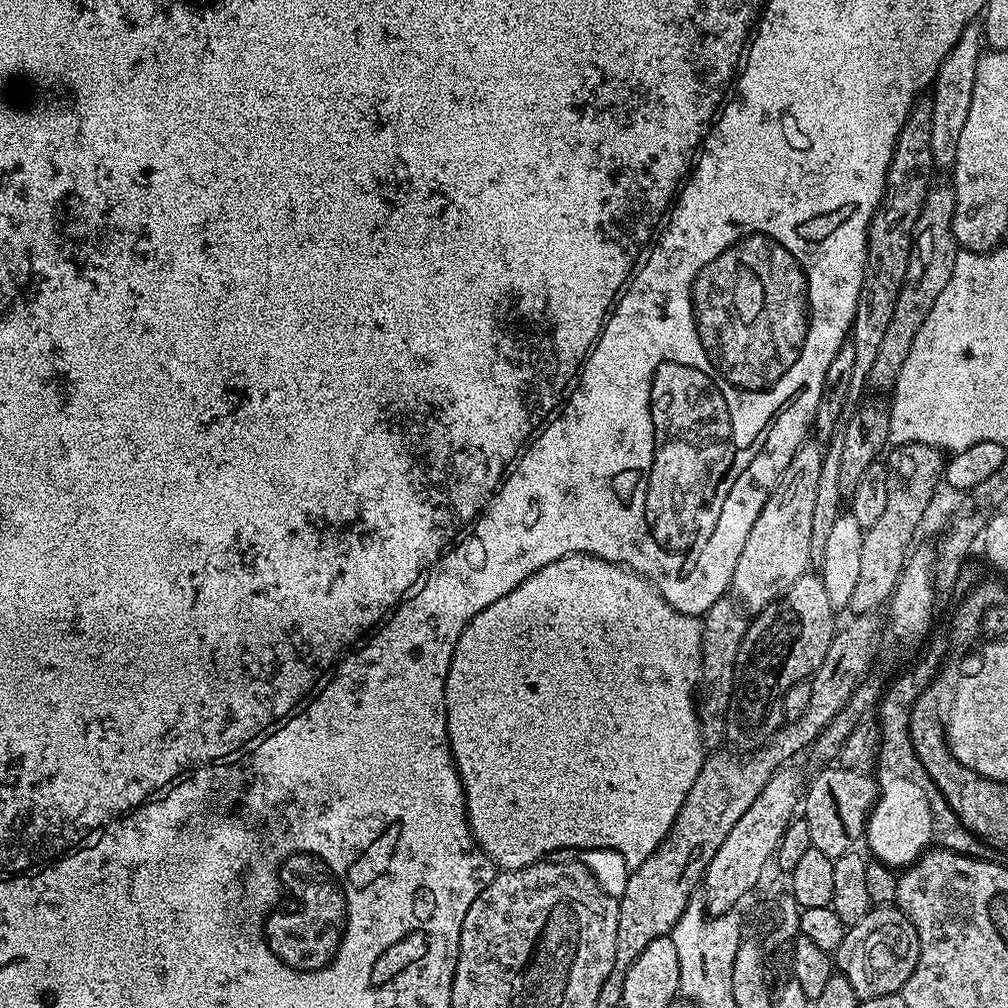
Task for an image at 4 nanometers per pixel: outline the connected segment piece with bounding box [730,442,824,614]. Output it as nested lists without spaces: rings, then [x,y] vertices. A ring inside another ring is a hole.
[[[805,442],[790,458],[790,466],[778,478],[770,498],[762,506],[762,514],[754,518],[750,534],[746,534],[746,546],[738,554],[738,566],[734,566],[731,595],[740,601],[745,613],[755,614],[770,606],[809,571],[810,521],[814,518],[814,497],[818,487],[818,470],[822,470],[824,453],[821,445]]]

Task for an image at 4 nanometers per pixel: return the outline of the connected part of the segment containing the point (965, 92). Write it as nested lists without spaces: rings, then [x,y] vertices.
[[[979,23],[968,24],[959,36],[958,42],[950,54],[940,63],[938,74],[932,83],[930,150],[933,167],[940,170],[951,169],[957,158],[959,135],[966,126],[966,117],[970,112],[970,101],[973,98],[974,81],[978,62],[984,50],[983,29]]]

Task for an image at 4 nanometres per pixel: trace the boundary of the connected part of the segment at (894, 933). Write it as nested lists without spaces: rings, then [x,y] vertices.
[[[865,918],[851,925],[834,953],[835,967],[852,987],[851,995],[857,1001],[878,998],[882,994],[903,993],[904,984],[914,967],[913,945],[904,944],[905,925],[887,924],[884,920],[872,919]]]

